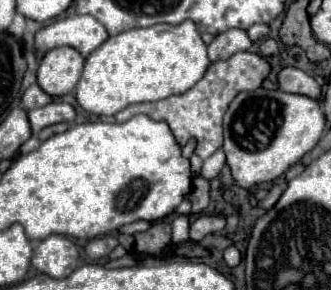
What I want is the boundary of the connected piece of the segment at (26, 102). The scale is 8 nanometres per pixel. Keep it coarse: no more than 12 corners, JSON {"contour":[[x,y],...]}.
{"contour":[[37,83],[23,97],[25,111],[43,107],[53,101]]}

